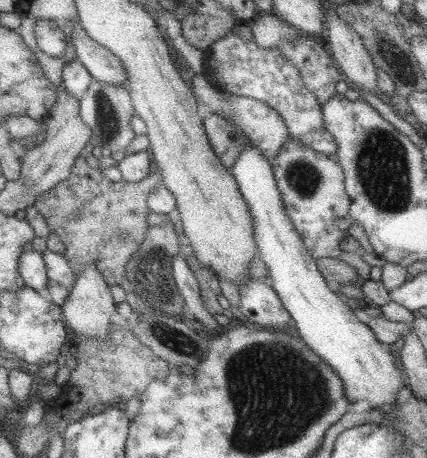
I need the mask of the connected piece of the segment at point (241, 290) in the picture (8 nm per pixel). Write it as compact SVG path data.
M249 280L238 288L238 310L247 319L247 323L259 324L266 330L277 330L285 327L291 317L283 308L272 287L261 281Z

